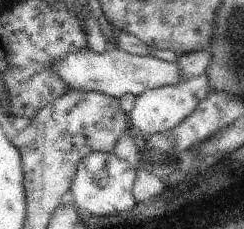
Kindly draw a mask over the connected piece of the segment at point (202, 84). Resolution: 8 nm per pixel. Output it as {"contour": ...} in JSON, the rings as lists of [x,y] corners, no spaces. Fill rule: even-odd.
{"contour":[[[202,75],[183,80],[175,86],[159,87],[148,90],[137,97],[134,109],[128,114],[130,132],[143,134],[143,138],[152,137],[156,134],[163,134],[177,126],[195,107],[209,95],[210,78]]]}

